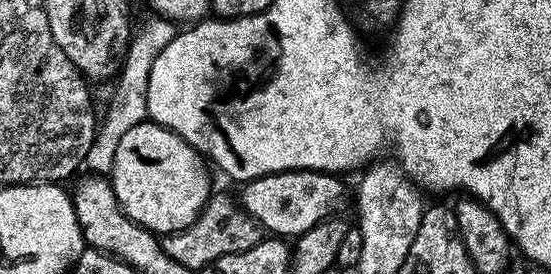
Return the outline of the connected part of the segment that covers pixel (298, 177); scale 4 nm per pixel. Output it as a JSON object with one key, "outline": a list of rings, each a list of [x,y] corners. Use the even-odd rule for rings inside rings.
{"outline":[[[278,171],[242,184],[241,206],[264,232],[275,237],[298,237],[313,225],[332,218],[347,199],[347,187],[340,176],[325,171]]]}

